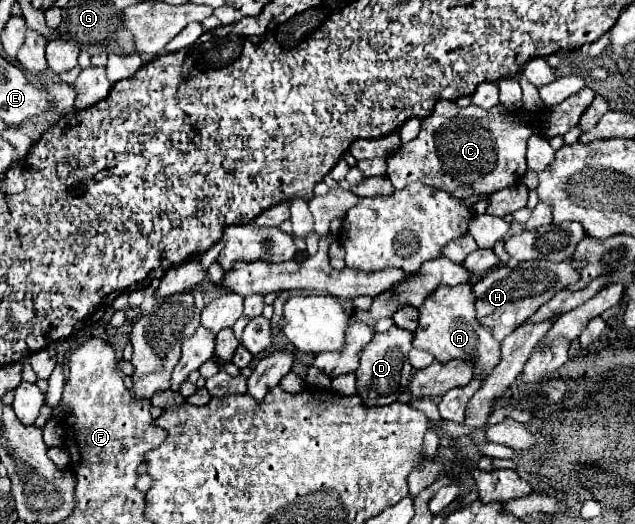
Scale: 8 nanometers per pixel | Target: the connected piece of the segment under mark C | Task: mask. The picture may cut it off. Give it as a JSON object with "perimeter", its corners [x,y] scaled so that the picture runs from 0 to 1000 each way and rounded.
{"perimeter":[[[691,193],[682,216],[663,231],[660,258],[638,273],[622,296],[609,300],[609,342],[622,361],[663,345],[720,380],[805,357],[830,326],[830,265],[852,250],[852,227],[817,219],[824,219],[824,212],[805,212],[792,200],[761,212],[748,200],[726,208],[717,193]]]}

